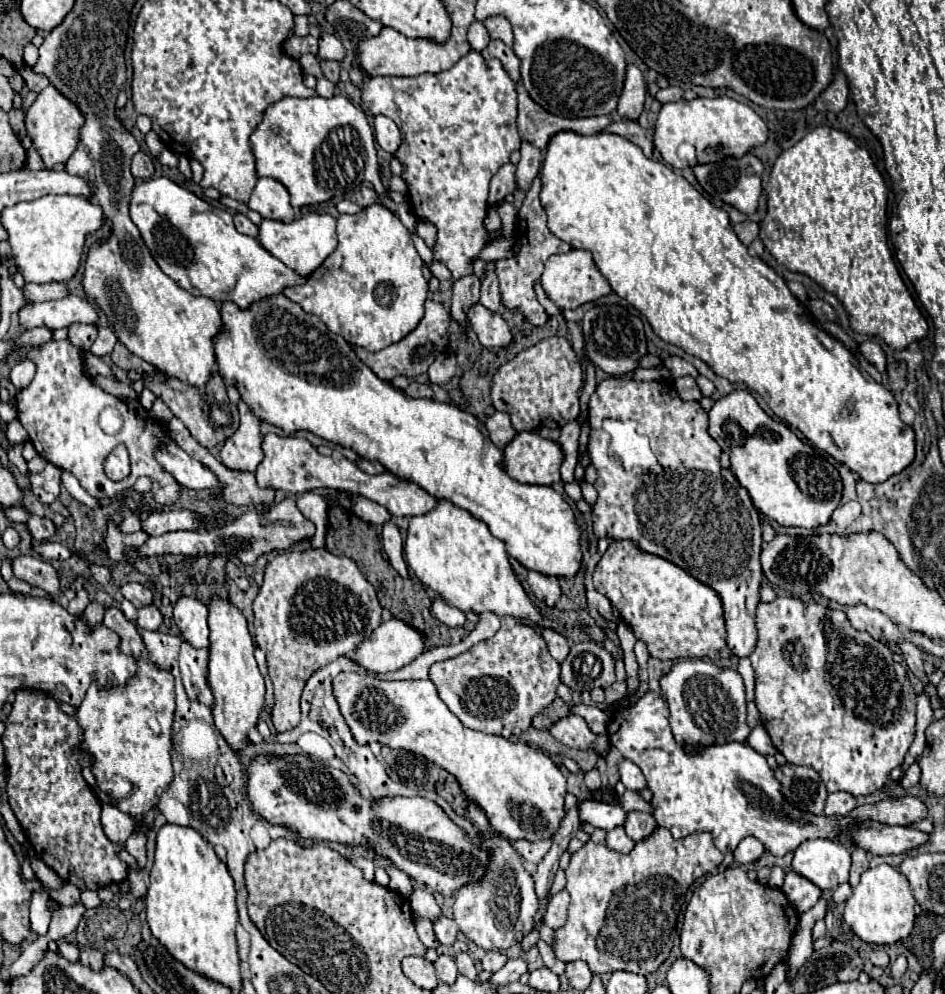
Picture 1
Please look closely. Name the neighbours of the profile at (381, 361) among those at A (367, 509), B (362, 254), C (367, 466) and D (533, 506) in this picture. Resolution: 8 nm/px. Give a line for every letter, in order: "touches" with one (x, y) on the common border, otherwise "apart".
A: apart
B: touches (398, 340)
C: apart
D: touches (368, 366)

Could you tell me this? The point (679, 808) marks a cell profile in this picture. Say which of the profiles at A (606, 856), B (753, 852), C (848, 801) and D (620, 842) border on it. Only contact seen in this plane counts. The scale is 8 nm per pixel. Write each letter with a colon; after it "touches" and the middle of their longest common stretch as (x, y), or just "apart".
A: touches (691, 834)
B: touches (750, 836)
C: touches (838, 814)
D: apart

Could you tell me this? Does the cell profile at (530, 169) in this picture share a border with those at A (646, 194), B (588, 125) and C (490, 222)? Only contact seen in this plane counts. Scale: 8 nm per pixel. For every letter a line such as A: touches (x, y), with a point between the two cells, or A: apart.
A: touches (540, 163)
B: touches (533, 145)
C: apart

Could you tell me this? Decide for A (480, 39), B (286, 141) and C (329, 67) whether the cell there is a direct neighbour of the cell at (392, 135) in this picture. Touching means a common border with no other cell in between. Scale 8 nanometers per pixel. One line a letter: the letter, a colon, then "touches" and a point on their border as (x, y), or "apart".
A: apart
B: touches (374, 134)
C: apart

